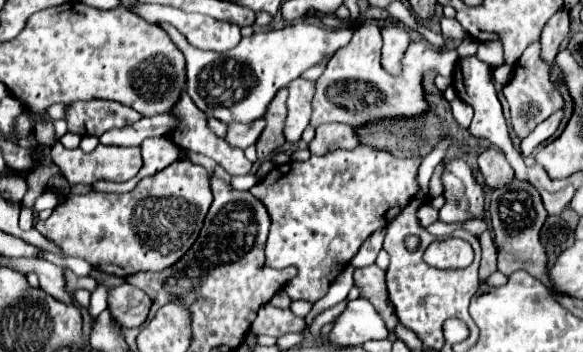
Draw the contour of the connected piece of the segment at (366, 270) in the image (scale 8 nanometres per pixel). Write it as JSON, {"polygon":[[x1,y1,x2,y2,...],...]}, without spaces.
{"polygon":[[368,265,368,267,360,267,354,271,354,285,360,289,360,297,368,299,378,315,384,319,386,327,390,331,394,331,398,317,394,315,394,309,386,297,386,285,384,285,384,271,378,269,376,265]]}

